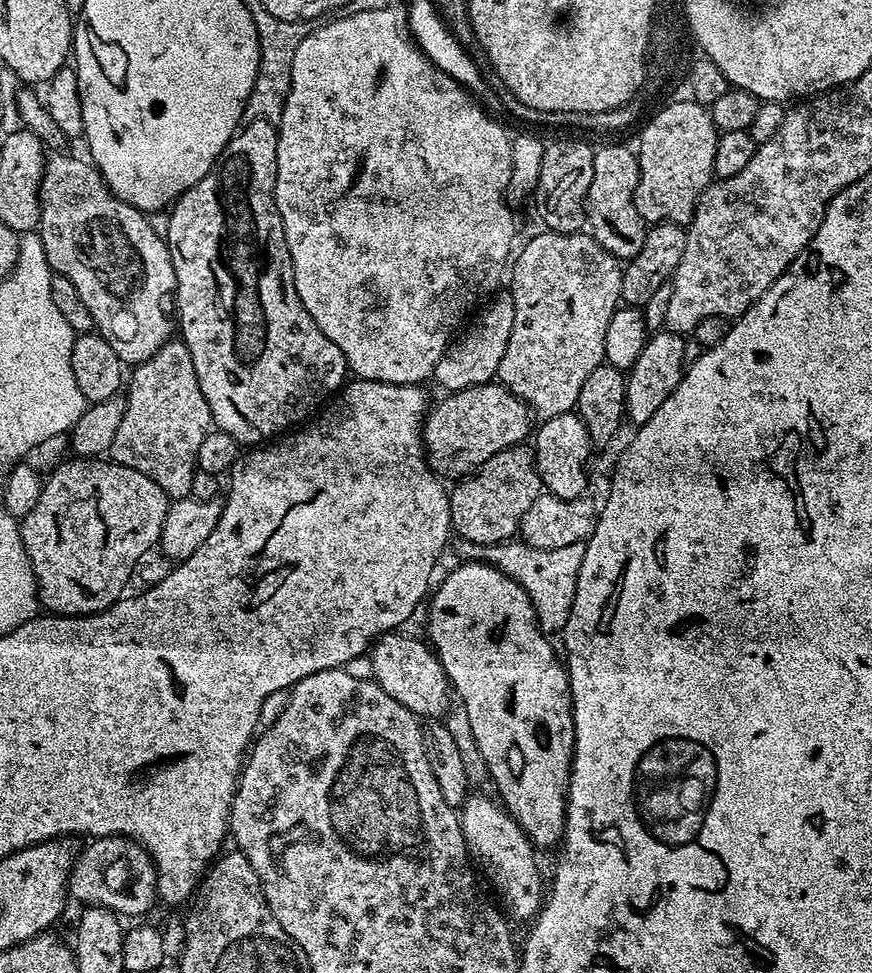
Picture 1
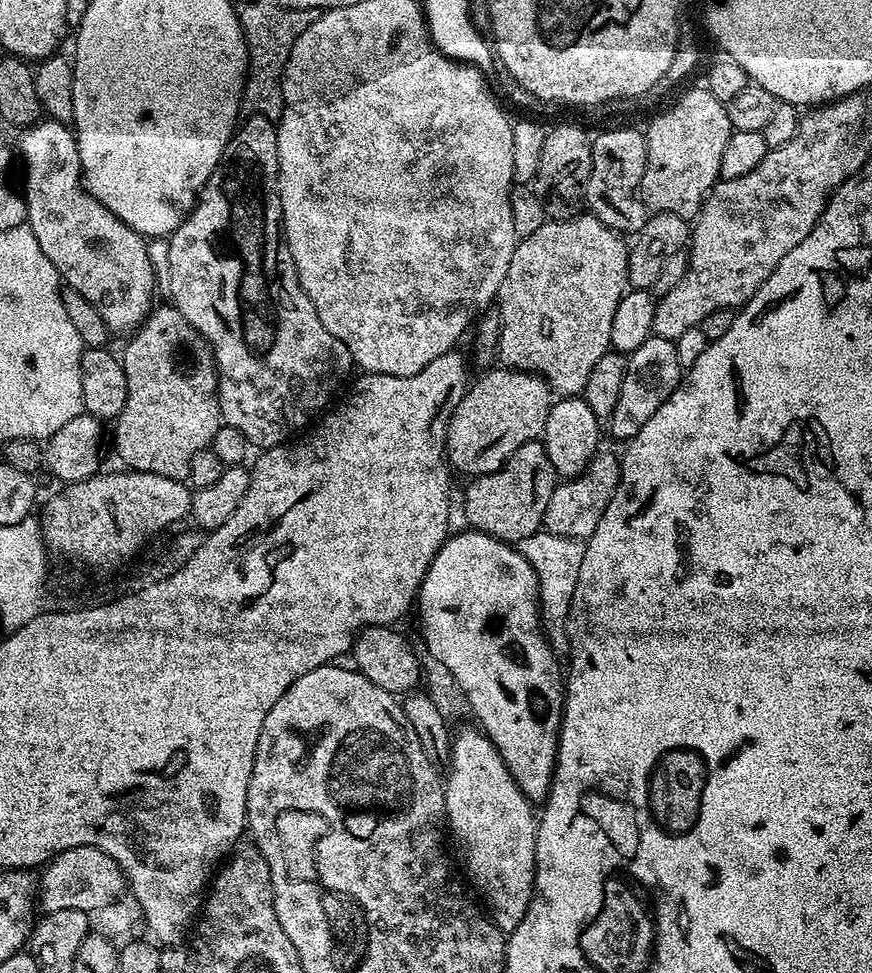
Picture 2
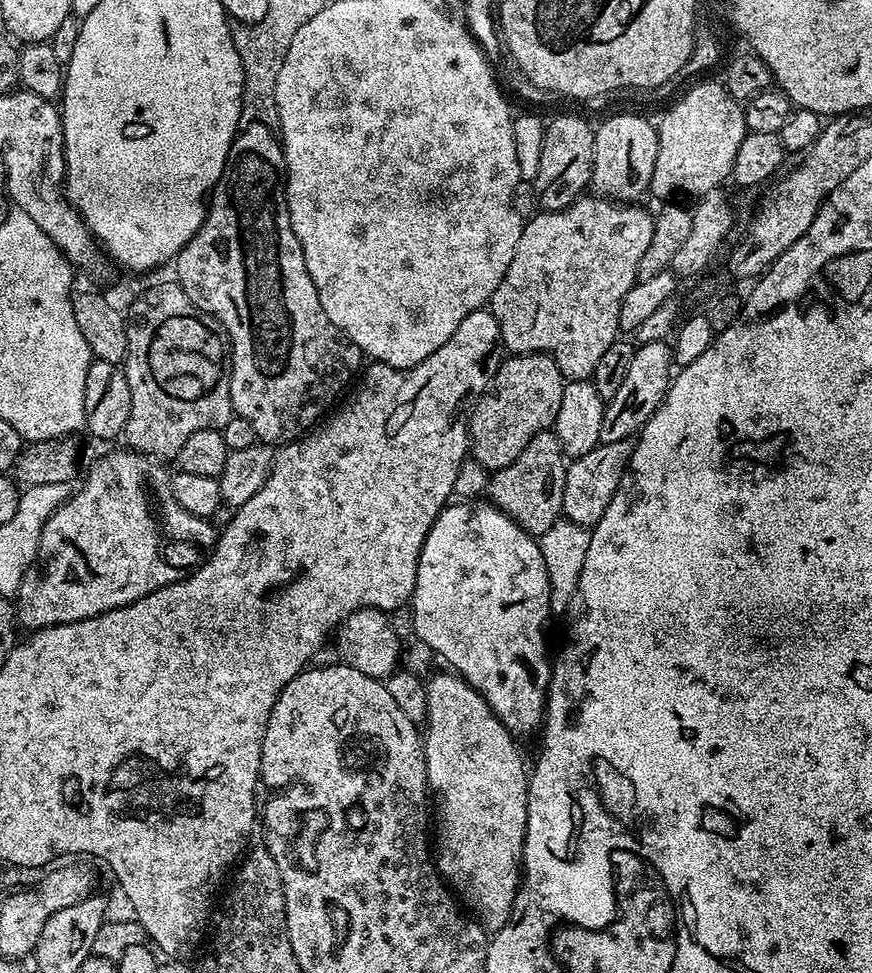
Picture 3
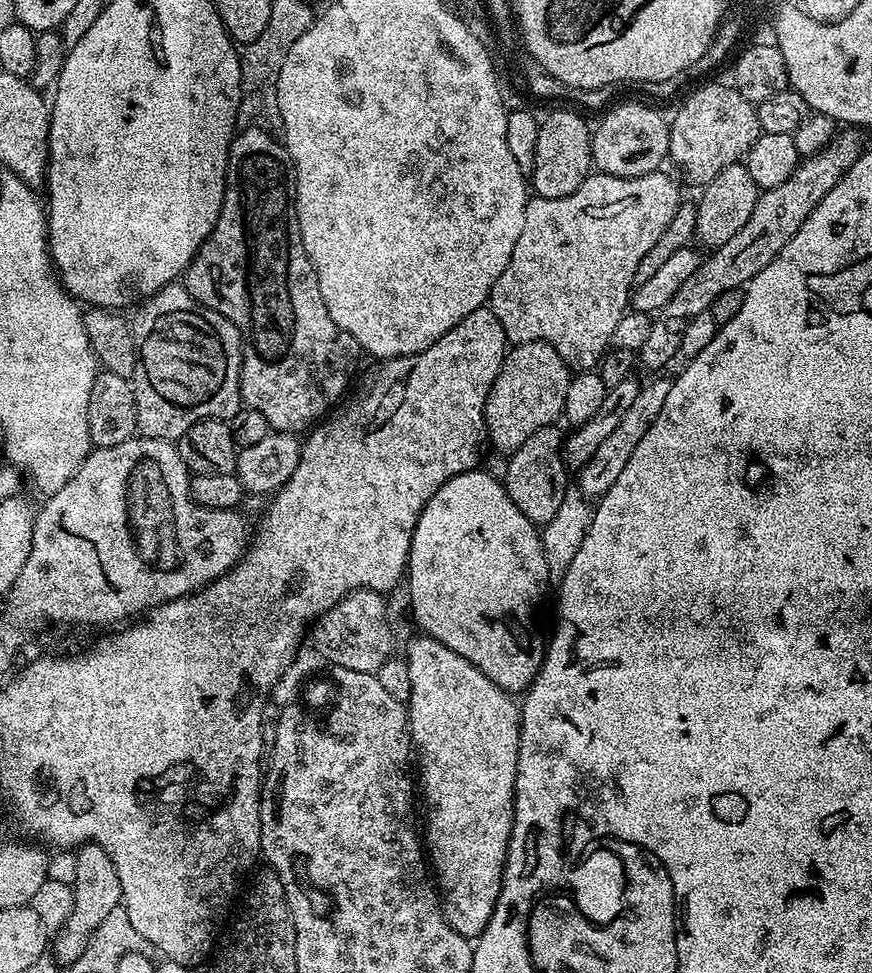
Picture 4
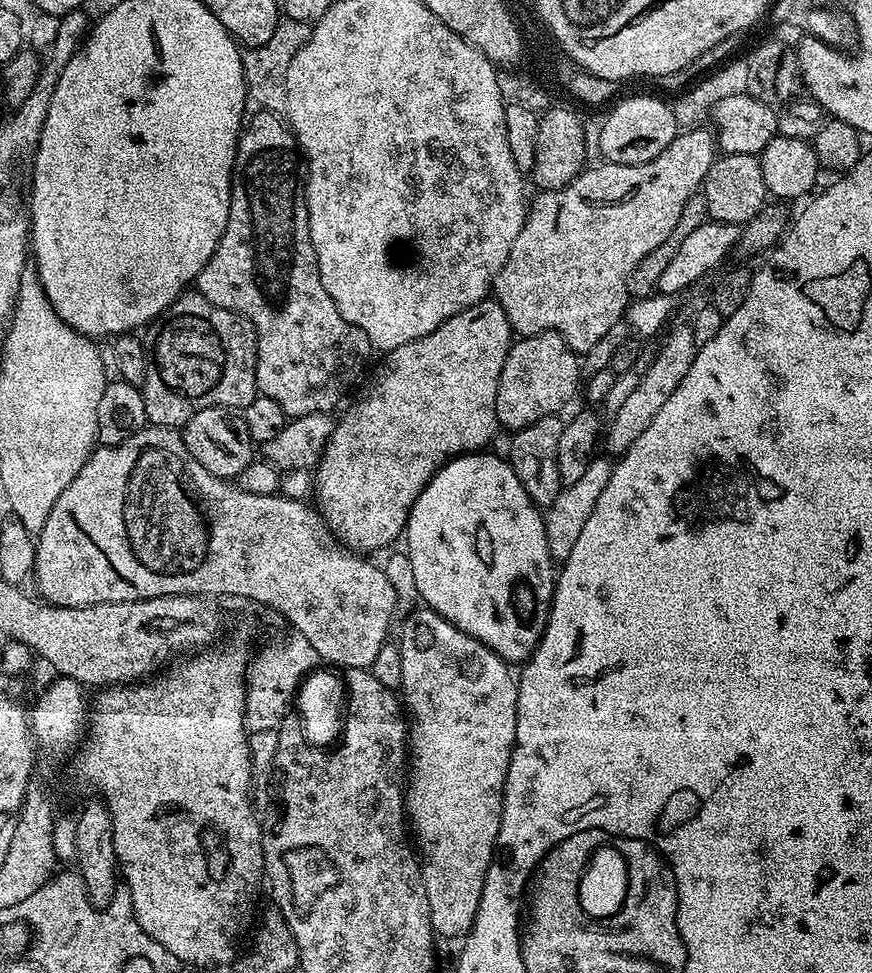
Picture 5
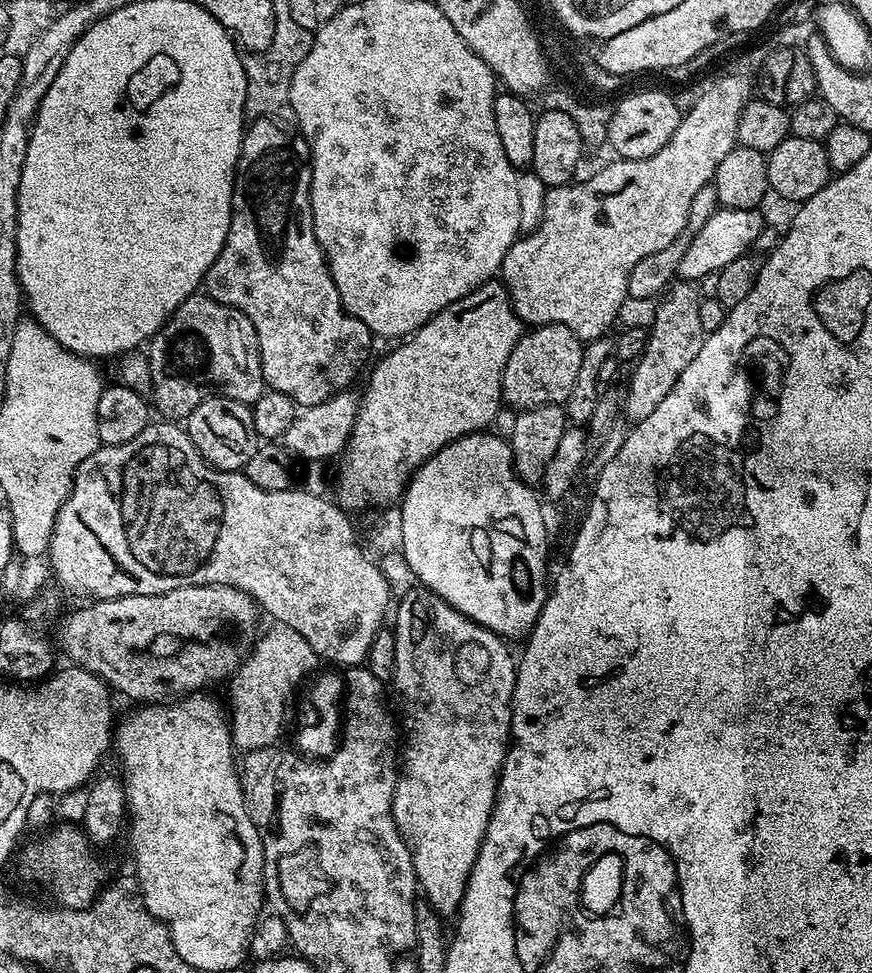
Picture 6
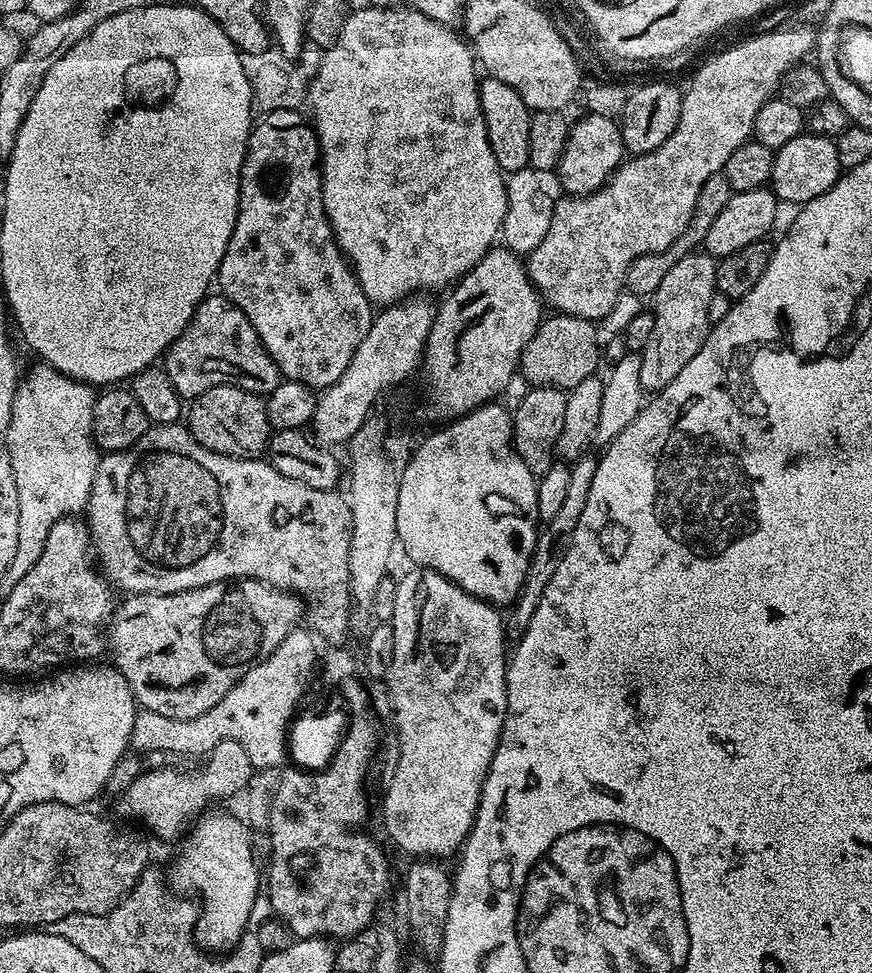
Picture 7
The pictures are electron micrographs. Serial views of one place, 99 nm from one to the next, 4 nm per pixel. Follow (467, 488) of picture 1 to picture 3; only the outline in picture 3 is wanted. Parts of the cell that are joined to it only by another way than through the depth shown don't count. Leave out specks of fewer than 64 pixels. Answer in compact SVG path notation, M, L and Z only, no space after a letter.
M555 431L534 434L534 438L526 442L526 450L522 450L522 454L518 454L510 466L497 468L489 475L487 499L495 504L499 512L505 512L518 526L522 526L522 530L538 538L561 519L564 481L561 469L556 469L556 464L563 465L565 460L564 447L558 442Z

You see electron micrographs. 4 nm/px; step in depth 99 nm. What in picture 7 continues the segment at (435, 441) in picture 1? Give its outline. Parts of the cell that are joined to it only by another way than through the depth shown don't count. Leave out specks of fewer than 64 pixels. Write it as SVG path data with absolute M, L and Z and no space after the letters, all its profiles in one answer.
M552 314L549 320L548 317L541 319L534 338L522 350L518 371L532 386L565 390L578 386L582 378L597 375L596 367L602 364L602 340L596 337L596 328L593 321L577 316Z

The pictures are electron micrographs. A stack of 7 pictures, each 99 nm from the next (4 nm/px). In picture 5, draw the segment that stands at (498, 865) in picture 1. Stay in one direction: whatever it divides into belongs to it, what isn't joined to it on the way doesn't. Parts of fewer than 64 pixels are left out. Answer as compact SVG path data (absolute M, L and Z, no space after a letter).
M420 606L417 612L405 618L398 643L402 654L402 704L410 717L411 728L410 771L404 794L406 820L418 845L433 933L437 937L463 938L472 929L484 879L498 851L496 839L504 809L506 774L512 748L516 745L518 680L508 669L511 668L509 661L500 659L484 645L459 632L427 606Z

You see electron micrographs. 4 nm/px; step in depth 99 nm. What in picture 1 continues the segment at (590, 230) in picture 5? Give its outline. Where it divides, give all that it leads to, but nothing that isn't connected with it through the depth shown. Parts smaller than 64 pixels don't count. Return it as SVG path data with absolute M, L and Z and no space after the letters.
M540 230L533 240L528 240L524 244L524 249L515 253L514 259L510 264L510 280L512 276L512 285L510 291L514 298L514 330L510 330L510 342L506 342L506 354L502 354L502 362L498 362L498 370L496 371L496 380L509 388L517 396L519 400L524 401L529 405L531 411L535 413L541 421L554 418L558 414L566 414L575 409L578 402L578 394L582 390L583 384L586 383L586 378L590 378L591 372L598 365L605 363L604 347L606 346L606 330L610 326L610 318L614 318L616 309L621 307L622 297L620 287L622 286L622 271L621 261L615 256L608 253L598 241L595 240L587 231L582 232L549 232Z

